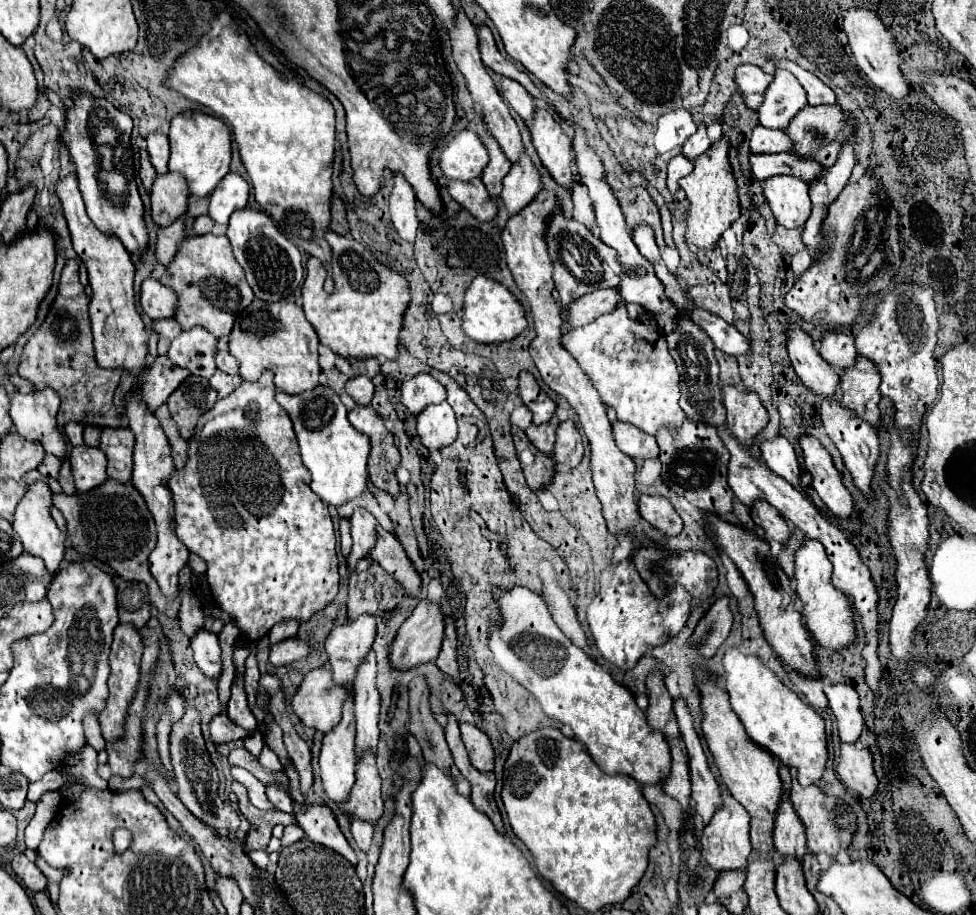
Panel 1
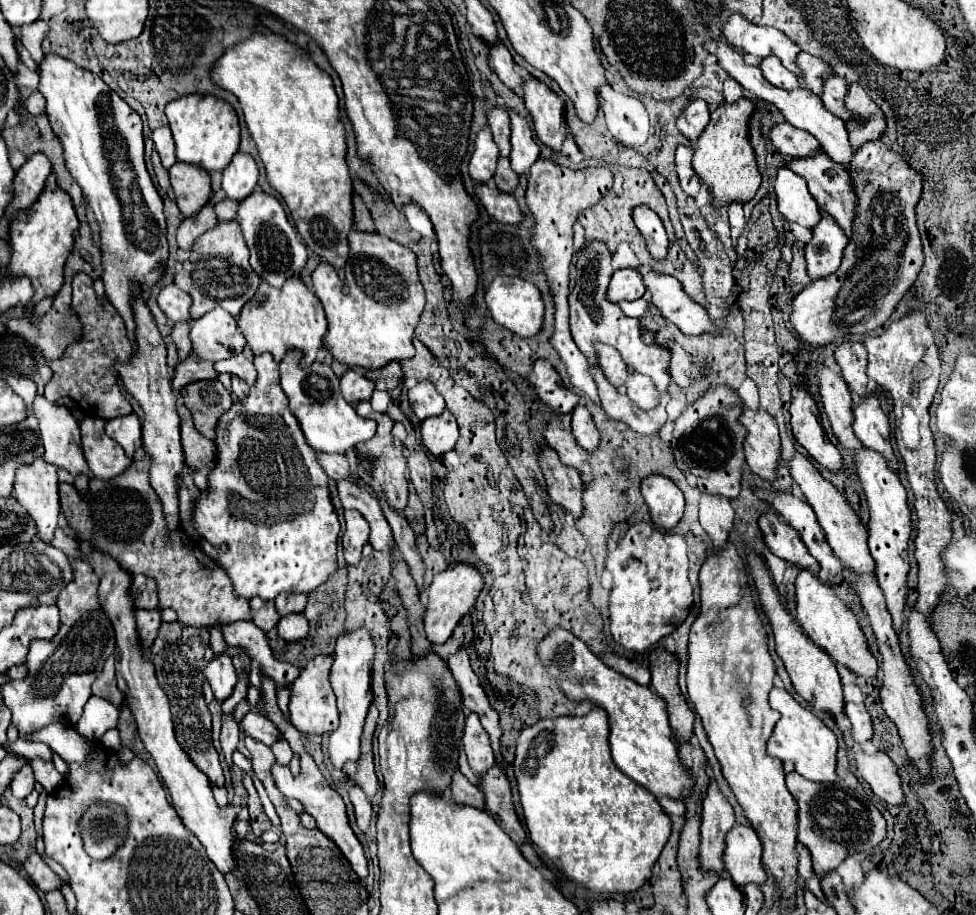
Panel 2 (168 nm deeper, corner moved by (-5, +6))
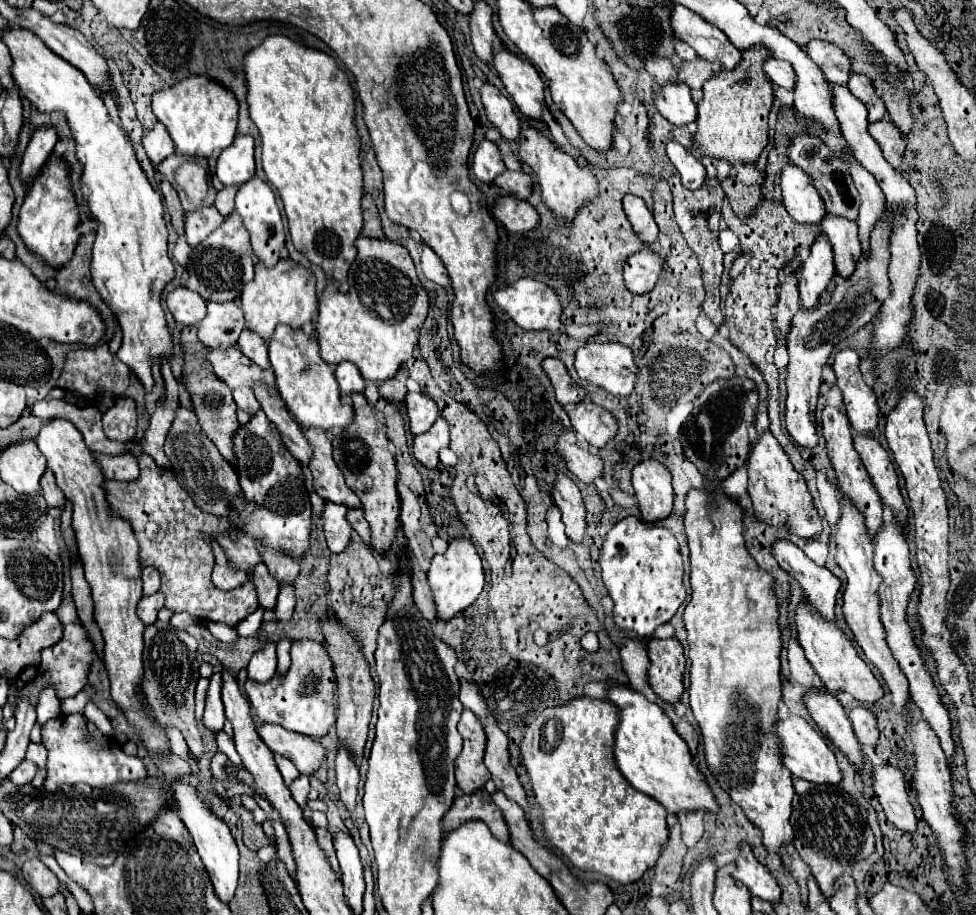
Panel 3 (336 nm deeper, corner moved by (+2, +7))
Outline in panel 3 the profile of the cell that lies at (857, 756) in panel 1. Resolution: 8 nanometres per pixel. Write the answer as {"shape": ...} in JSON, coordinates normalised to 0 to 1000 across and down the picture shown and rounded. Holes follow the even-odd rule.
{"shape":[[[901,837],[894,842],[894,861],[901,870],[901,877],[909,890],[909,896],[915,898],[925,909],[938,909],[940,892],[931,877],[929,855],[921,839]]]}

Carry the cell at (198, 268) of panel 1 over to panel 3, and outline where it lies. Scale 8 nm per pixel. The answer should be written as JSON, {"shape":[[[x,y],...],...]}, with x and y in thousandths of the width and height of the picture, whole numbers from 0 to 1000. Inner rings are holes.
{"shape":[[[243,232],[235,234],[228,247],[224,247],[208,267],[198,271],[192,299],[192,315],[204,319],[212,330],[233,330],[245,326],[249,313],[259,306],[259,273],[253,249]]]}

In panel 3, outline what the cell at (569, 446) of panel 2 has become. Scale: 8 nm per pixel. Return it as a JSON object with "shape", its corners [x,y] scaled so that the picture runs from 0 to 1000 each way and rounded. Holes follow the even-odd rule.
{"shape":[[[579,470],[571,483],[573,496],[579,503],[581,511],[597,527],[608,529],[610,522],[618,520],[618,503],[612,496],[603,494],[603,485],[591,479],[589,472]]]}

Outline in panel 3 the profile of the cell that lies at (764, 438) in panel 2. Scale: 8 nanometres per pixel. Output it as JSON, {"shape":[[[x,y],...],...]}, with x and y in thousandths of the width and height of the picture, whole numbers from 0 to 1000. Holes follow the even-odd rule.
{"shape":[[[790,472],[782,474],[780,481],[772,487],[767,496],[767,542],[772,546],[772,562],[778,570],[784,570],[794,577],[806,577],[808,584],[815,584],[823,590],[835,590],[841,584],[841,566],[833,553],[833,544],[823,527],[823,520],[815,516],[806,496],[792,479]]]}

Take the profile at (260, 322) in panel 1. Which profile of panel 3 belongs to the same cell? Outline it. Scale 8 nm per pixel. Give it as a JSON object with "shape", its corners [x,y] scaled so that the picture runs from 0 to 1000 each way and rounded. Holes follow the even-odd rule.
{"shape":[[[288,282],[280,293],[274,293],[269,286],[263,286],[259,308],[249,313],[247,337],[251,341],[253,358],[263,363],[269,372],[278,369],[284,354],[308,358],[313,352],[319,350],[321,339],[325,337],[323,299],[298,282]]]}

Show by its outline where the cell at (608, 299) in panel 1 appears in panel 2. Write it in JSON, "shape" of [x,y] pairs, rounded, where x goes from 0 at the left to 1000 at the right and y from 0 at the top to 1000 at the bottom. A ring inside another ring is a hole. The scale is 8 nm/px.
{"shape":[[[633,294],[627,301],[627,307],[621,318],[621,327],[627,331],[633,329],[650,329],[662,320],[662,314],[658,311],[658,303],[654,294]]]}

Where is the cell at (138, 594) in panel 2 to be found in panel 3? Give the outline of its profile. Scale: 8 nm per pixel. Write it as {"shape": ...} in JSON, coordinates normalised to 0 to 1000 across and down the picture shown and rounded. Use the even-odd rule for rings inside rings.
{"shape":[[[149,619],[144,632],[147,632],[147,651],[155,651],[163,645],[163,623],[159,623],[157,619]]]}

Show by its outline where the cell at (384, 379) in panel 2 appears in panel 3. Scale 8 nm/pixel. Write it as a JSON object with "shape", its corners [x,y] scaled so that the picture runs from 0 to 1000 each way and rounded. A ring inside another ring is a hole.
{"shape":[[[411,400],[411,404],[399,415],[399,417],[392,417],[388,422],[388,428],[390,433],[397,437],[397,439],[413,439],[415,437],[415,431],[417,431],[417,422],[415,422],[415,415],[419,413],[417,409],[417,400]]]}

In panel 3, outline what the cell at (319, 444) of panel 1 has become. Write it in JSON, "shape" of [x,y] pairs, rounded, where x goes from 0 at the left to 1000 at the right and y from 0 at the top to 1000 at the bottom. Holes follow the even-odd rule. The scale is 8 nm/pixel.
{"shape":[[[286,354],[282,363],[284,365],[280,365],[276,372],[276,393],[284,411],[286,431],[292,437],[298,455],[308,466],[325,466],[329,470],[353,468],[360,463],[362,444],[349,439],[345,415],[335,396],[331,396],[325,372],[315,367],[308,358],[302,361],[292,354]]]}

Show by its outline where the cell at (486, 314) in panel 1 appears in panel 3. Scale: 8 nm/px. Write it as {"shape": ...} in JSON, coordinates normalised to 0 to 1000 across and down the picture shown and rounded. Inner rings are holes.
{"shape":[[[534,304],[530,308],[526,308],[524,313],[515,313],[505,321],[505,328],[509,330],[509,334],[515,337],[515,341],[519,341],[530,356],[534,356],[536,361],[573,361],[577,356],[575,352],[575,328],[571,323],[571,319],[546,304]]]}

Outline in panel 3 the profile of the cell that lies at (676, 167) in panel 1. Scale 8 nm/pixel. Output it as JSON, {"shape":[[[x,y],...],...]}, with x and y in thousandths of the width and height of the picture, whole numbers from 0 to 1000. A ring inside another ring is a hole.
{"shape":[[[696,155],[683,157],[683,170],[690,177],[690,181],[696,186],[700,203],[706,208],[714,208],[722,199],[722,181]]]}

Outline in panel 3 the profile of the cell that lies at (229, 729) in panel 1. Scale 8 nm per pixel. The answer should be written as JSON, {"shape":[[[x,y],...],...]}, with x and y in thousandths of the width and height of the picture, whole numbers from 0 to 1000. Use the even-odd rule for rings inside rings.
{"shape":[[[265,789],[263,798],[269,811],[280,822],[296,828],[306,839],[306,844],[313,848],[323,846],[335,826],[333,815],[329,815],[325,809],[296,800],[286,791],[267,791]]]}

